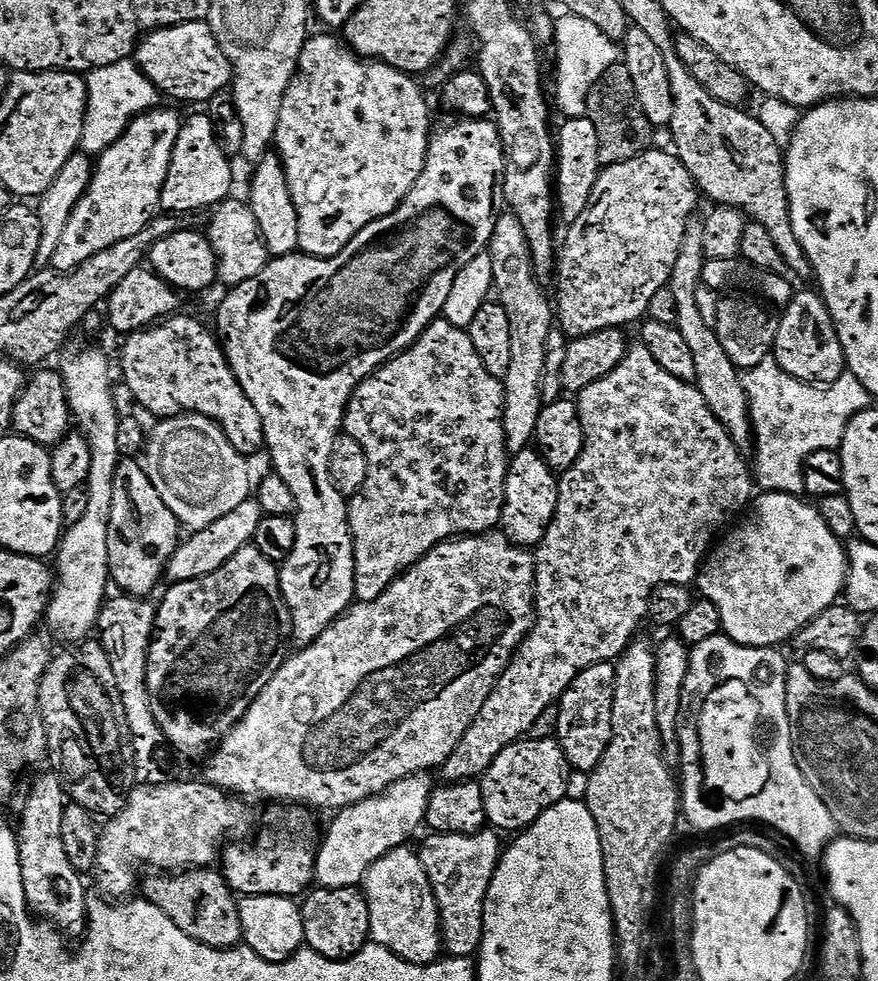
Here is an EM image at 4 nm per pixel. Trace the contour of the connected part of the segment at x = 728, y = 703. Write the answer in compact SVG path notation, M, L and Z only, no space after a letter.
M723 635L710 638L710 642L695 645L694 652L697 657L712 656L712 676L720 680L709 690L708 697L700 708L700 724L698 723L702 777L704 776L704 788L708 791L708 804L712 807L702 809L696 816L701 830L715 833L729 826L743 825L740 824L743 820L761 820L762 823L769 824L764 825L769 829L777 828L772 830L781 837L789 836L784 838L793 845L796 843L806 855L823 857L828 845L837 839L838 825L827 799L806 775L798 759L798 748L793 737L792 740L788 736L780 737L780 719L788 708L788 700L790 704L790 676L788 680L783 654L775 647L738 647L736 641Z

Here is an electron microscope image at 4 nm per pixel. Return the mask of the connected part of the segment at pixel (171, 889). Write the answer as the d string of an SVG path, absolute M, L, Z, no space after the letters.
M193 868L164 878L160 884L160 897L155 897L154 903L188 936L212 948L235 948L244 938L240 900L223 875L212 871L216 870Z

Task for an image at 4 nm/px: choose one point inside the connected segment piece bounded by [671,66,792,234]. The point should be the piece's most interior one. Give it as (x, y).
(732, 156)

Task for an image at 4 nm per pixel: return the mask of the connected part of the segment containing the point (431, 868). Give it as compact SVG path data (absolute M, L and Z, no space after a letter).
M496 830L458 834L446 832L429 835L424 848L419 849L420 860L429 872L436 898L442 909L442 924L446 929L446 948L452 956L475 957L484 940L486 905L492 880L502 855L501 833Z

